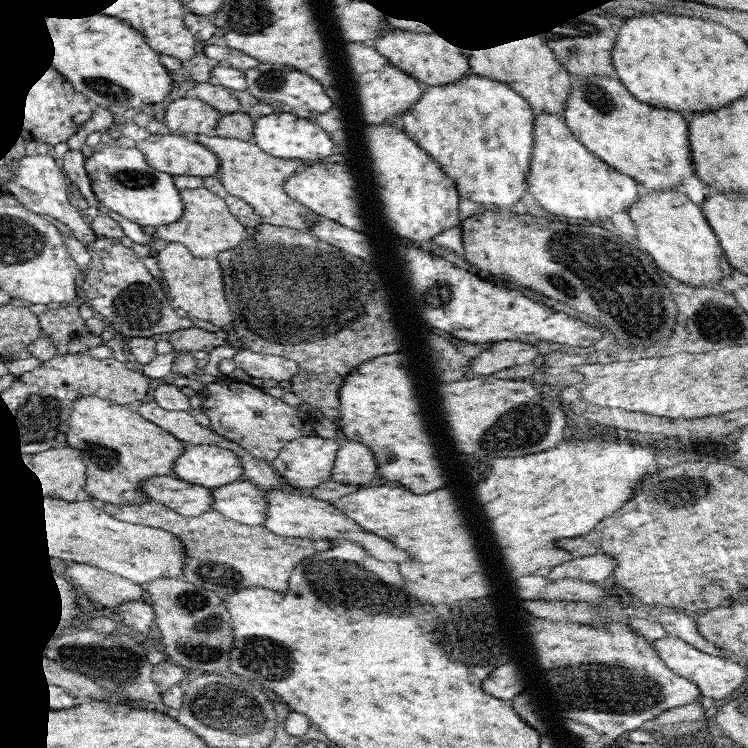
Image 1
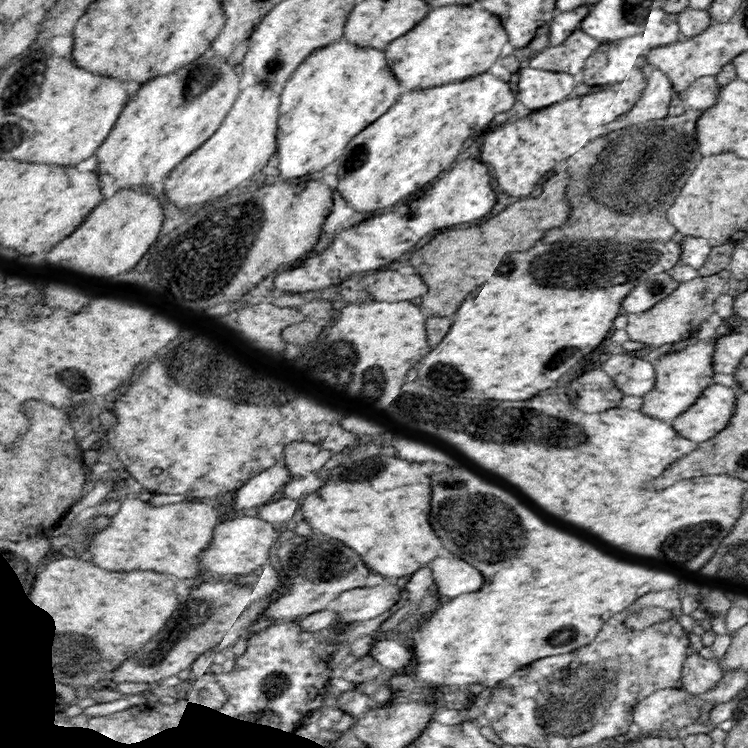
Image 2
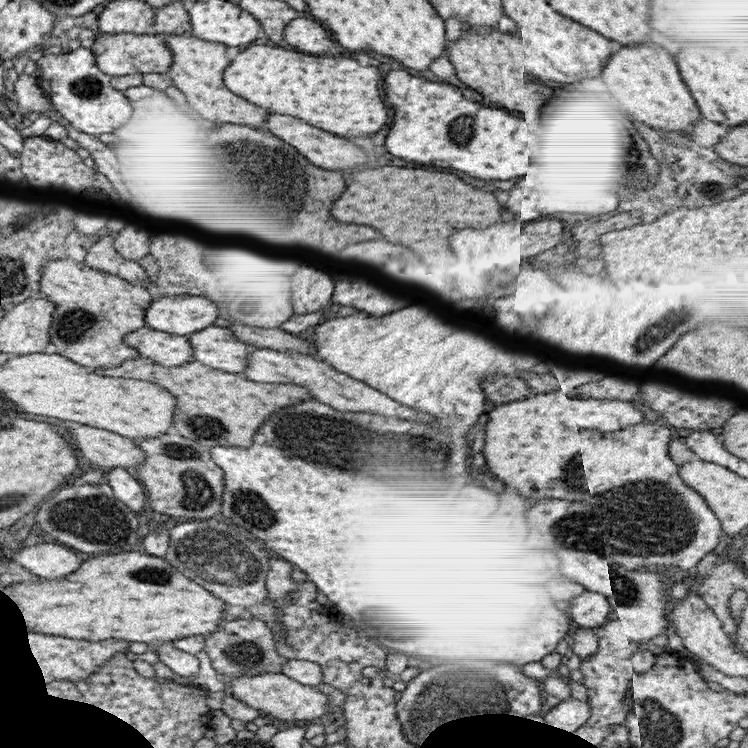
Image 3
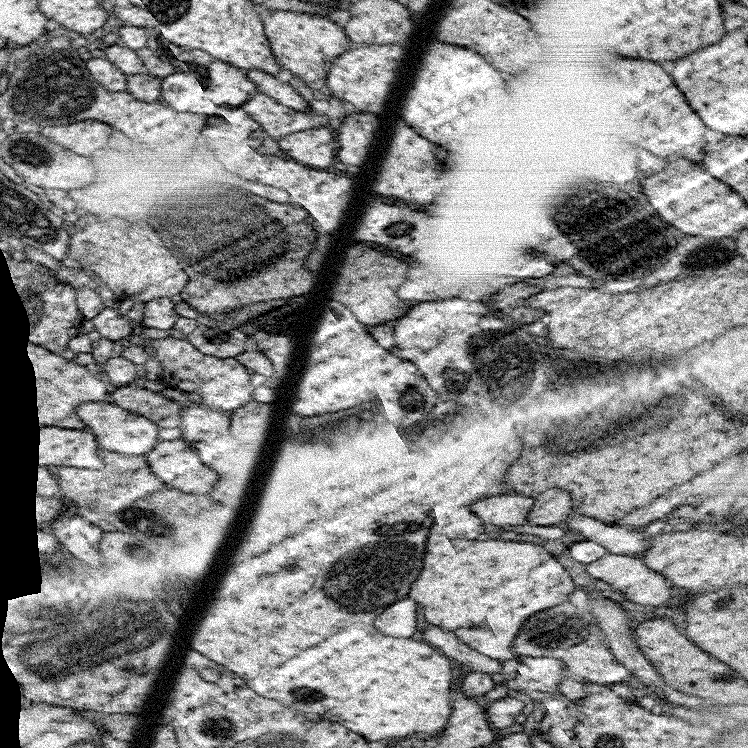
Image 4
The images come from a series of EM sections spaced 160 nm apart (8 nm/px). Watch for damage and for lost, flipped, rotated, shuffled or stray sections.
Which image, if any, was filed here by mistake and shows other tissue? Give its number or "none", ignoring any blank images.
none

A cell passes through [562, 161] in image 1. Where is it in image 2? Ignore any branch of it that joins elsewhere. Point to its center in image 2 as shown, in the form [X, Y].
[250, 136]

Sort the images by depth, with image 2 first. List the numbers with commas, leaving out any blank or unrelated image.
2, 4, 1, 3

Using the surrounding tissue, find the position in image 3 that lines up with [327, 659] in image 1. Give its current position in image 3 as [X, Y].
[297, 502]

